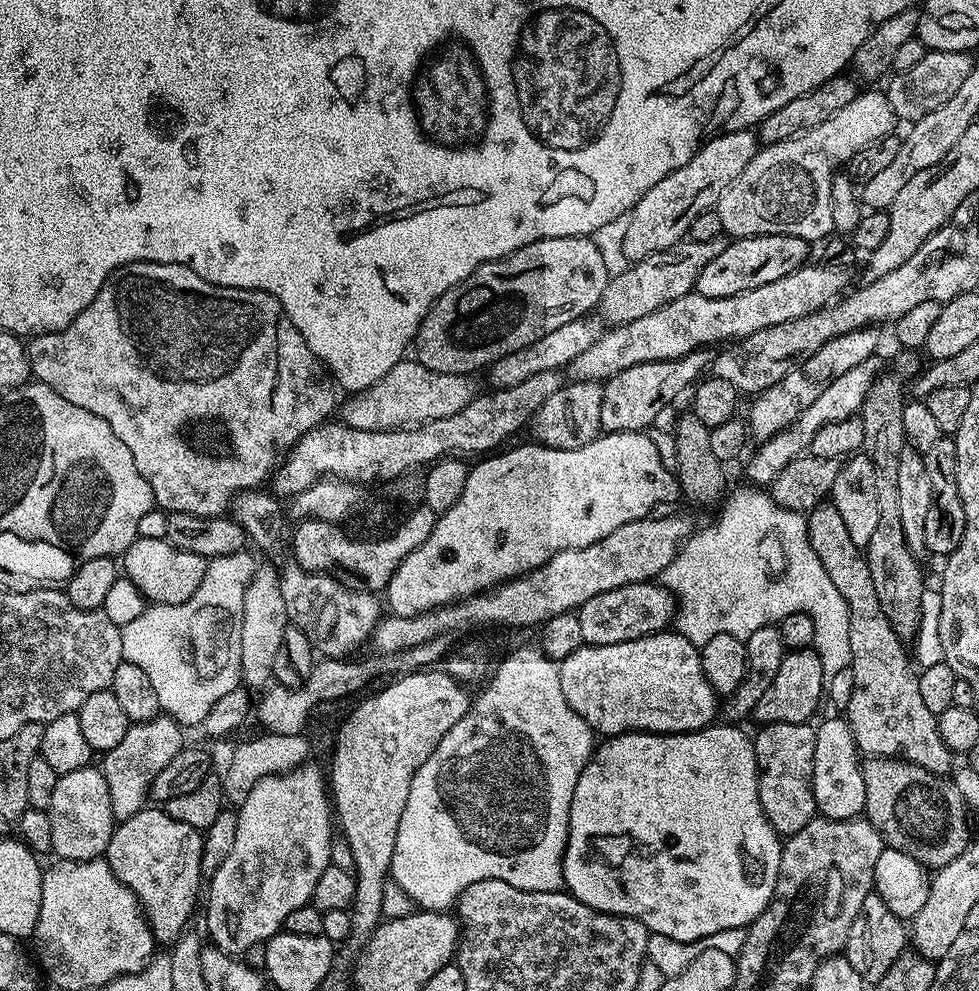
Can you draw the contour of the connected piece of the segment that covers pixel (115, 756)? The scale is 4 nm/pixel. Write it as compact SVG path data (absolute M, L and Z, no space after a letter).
M161 714L153 720L132 724L126 730L122 742L118 742L118 746L114 746L109 752L103 753L102 771L106 778L106 786L110 786L113 821L130 818L145 807L155 775L185 747L186 741L180 732L183 732L181 725L172 717Z

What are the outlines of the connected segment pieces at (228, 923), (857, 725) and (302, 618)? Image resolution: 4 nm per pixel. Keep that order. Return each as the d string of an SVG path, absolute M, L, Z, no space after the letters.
M305 762L299 768L292 768L289 772L280 772L276 776L267 776L262 778L250 790L250 794L246 794L246 798L238 805L236 812L238 818L238 831L234 833L234 847L231 848L226 862L222 862L222 866L218 866L216 873L210 877L212 884L208 888L208 913L205 914L204 920L208 923L208 936L211 943L218 950L229 952L237 958L243 957L243 952L248 952L252 947L263 945L269 938L281 931L286 922L286 914L290 914L290 910L298 910L303 904L311 901L314 894L314 886L318 886L318 878L322 878L322 870L326 870L332 863L332 842L334 839L334 816L330 811L330 796L326 791L326 780L320 777L318 769L312 765L312 762Z
M831 502L816 505L806 516L808 522L808 537L812 549L822 562L826 574L838 592L842 594L850 614L850 667L854 670L854 694L850 694L850 702L846 709L846 719L850 730L854 730L856 745L861 753L868 758L895 758L909 760L912 764L930 770L935 776L944 776L952 768L954 754L946 746L942 734L938 730L936 716L922 702L922 693L918 691L917 669L910 659L905 641L894 630L890 618L882 610L882 602L878 602L878 594L874 591L874 578L870 578L868 557L862 551L861 545L850 538L850 530L846 530L846 522L842 522L842 514L838 514L836 505Z
M288 562L284 569L281 567L278 575L289 625L302 630L321 657L348 658L353 655L351 652L358 651L363 644L367 645L371 641L376 625L382 619L381 601L379 604L376 601L379 599L373 593L357 590L347 583L339 584L336 576L307 572L294 562Z

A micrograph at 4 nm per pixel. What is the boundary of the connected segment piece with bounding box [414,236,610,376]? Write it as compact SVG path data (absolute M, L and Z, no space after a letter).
M592 236L546 238L522 246L503 260L491 260L478 266L474 274L434 301L416 333L415 359L442 374L476 374L479 368L487 369L498 358L514 354L514 350L522 350L530 346L530 342L538 342L538 338L558 330L558 326L589 315L599 305L610 279L608 264L594 241Z

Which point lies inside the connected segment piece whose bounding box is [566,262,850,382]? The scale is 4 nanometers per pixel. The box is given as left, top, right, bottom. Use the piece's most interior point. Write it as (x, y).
(691, 322)

